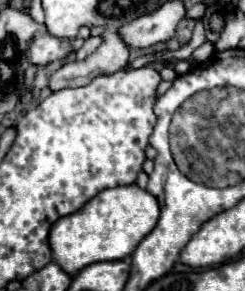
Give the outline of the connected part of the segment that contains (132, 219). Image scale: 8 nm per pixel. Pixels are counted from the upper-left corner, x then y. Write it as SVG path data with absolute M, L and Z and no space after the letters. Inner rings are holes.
M136 183L104 189L92 201L88 201L84 209L66 215L54 223L48 237L52 257L70 275L76 275L86 265L98 261L126 259L132 255L136 245L154 229L158 217L160 217L158 199L146 189L140 189Z

